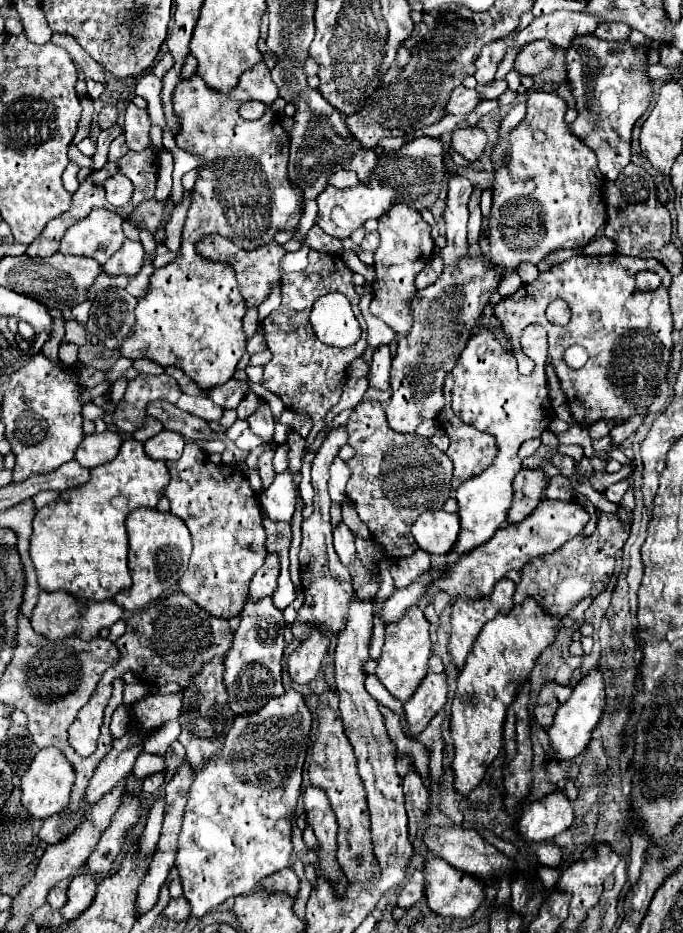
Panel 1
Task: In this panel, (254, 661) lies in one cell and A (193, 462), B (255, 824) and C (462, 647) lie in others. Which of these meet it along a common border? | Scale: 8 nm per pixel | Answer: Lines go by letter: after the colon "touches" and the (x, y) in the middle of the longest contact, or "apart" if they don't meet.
A: touches (242, 607)
B: touches (262, 706)
C: apart

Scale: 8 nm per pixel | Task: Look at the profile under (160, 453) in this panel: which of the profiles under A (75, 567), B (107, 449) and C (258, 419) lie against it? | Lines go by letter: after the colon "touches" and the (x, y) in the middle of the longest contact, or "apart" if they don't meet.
A: touches (151, 457)
B: apart
C: apart

